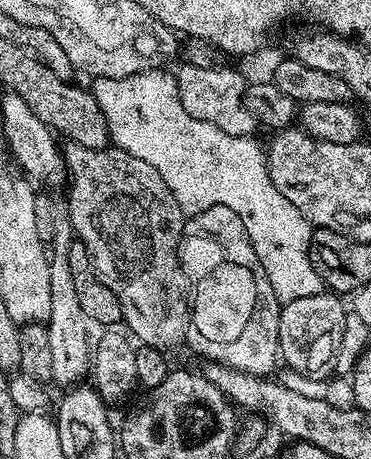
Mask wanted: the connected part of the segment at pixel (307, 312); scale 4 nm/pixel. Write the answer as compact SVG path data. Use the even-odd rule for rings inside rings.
M332 292L318 296L302 296L302 300L290 300L280 307L278 320L279 357L296 374L316 378L333 369L336 353L342 344L342 332L346 324L345 299Z

